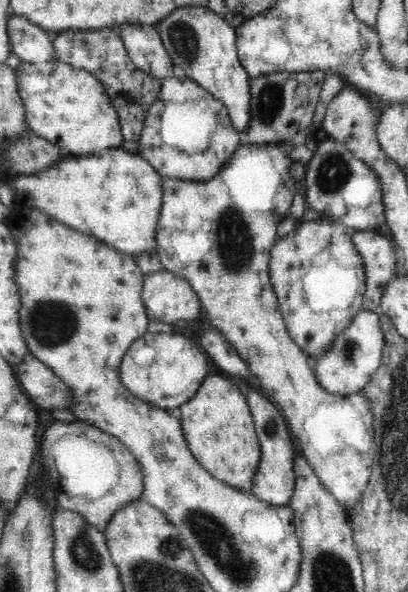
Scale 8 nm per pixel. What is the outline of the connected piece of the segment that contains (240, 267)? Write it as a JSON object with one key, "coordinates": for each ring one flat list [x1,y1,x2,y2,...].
{"coordinates":[[215,174,209,181,173,179,167,176,163,176,162,180,163,205,160,206,159,223,155,227,156,252,159,255,160,263,166,271,175,274,175,276,187,279,191,284,191,287,195,290,195,294,198,296,199,302,201,302,201,313,205,315,205,321,209,321,217,331,221,332,221,335,235,348,235,351,243,358,243,361,246,361,249,372,259,378,259,385,263,387,264,393,267,393,269,398,273,399,283,409,283,416,287,420,289,431,291,431,297,441,296,446,299,453,306,458,309,465,315,470,315,473,328,493,331,493,337,499,345,511,352,511,356,507,355,505,359,505,361,499,363,499,363,491,367,489,367,483,369,483,369,477,371,477,372,462,374,461,374,417,371,404,362,391,346,396,327,392,319,384,308,361,308,355,291,339,287,331,287,324,285,324,285,320,280,313,280,304,273,289,273,284,269,280,271,251,275,243,279,240,277,237,277,227,268,227,264,224,264,221,256,224,256,219,253,219,253,213,249,217,243,217,243,213,237,211,233,199,231,199,229,188,225,185,225,181,223,181,220,174]]}

